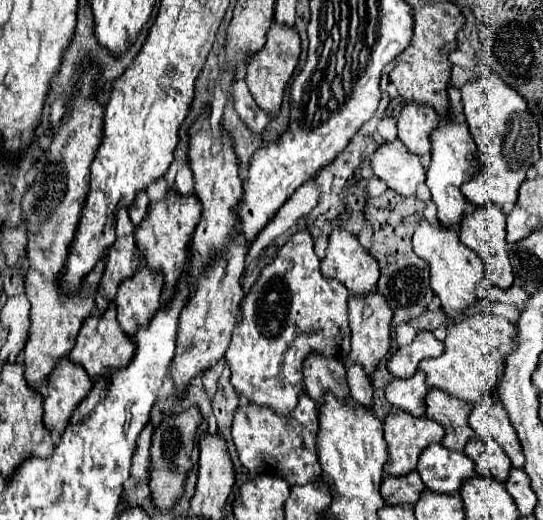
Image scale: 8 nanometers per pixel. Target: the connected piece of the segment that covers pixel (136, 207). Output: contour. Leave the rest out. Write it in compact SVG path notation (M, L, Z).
M139 192L135 204L133 204L131 210L129 210L129 218L131 218L131 222L133 222L135 226L139 226L141 220L145 220L145 216L147 216L147 208L149 208L147 194L145 194L145 192Z

